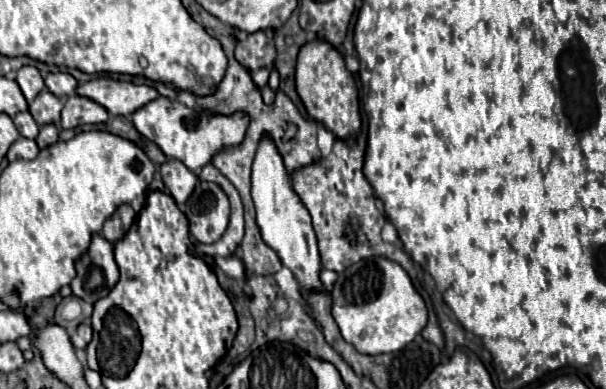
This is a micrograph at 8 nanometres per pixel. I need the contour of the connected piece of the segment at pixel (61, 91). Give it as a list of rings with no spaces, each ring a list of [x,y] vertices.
[[[55,72],[55,74],[49,74],[49,76],[45,78],[45,86],[47,86],[47,90],[53,92],[57,98],[65,100],[65,98],[69,98],[71,94],[75,94],[77,80],[75,80],[71,74]]]

